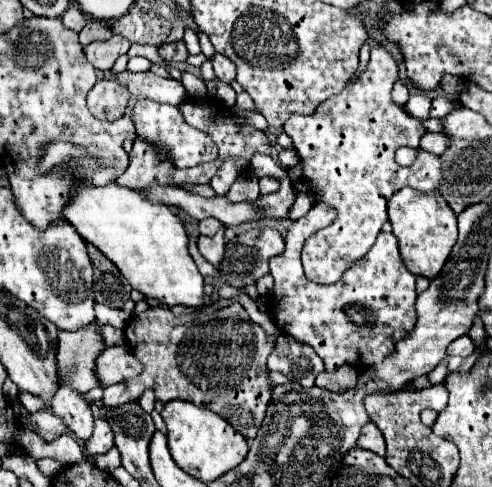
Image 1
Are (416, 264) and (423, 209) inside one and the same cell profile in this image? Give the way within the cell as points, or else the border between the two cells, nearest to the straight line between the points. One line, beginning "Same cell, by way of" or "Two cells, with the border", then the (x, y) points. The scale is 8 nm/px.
Same cell, by way of (417, 263)

